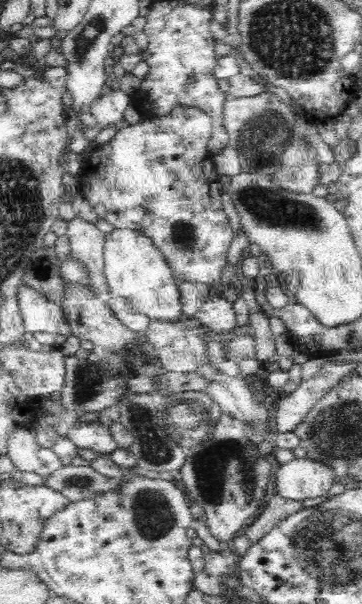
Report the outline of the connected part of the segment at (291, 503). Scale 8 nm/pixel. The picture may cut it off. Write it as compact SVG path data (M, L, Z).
M271 494L267 504L261 510L261 514L256 516L247 528L243 528L240 534L247 536L249 544L257 544L279 521L303 508L302 501L287 500L281 498L281 496Z

